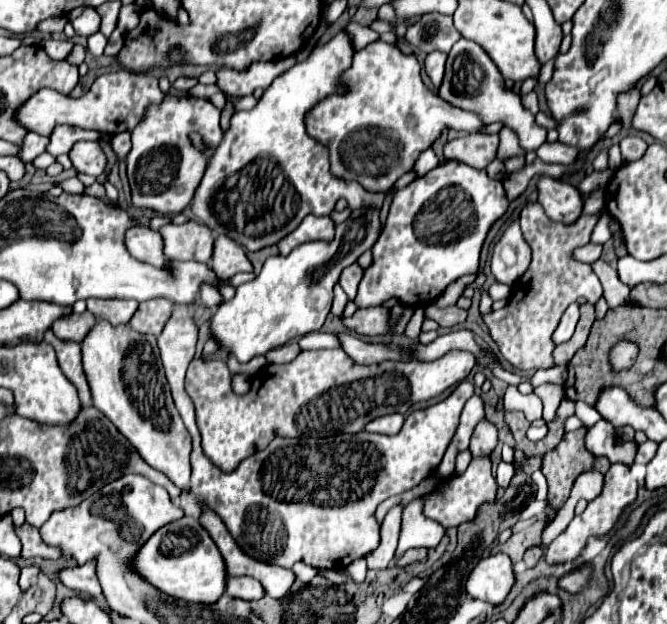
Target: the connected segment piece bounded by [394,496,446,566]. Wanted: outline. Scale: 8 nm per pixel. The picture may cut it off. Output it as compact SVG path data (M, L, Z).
M414 498L402 512L402 528L400 528L400 540L394 554L394 566L402 558L408 548L434 548L440 544L442 536L446 534L446 528L424 516L424 498Z

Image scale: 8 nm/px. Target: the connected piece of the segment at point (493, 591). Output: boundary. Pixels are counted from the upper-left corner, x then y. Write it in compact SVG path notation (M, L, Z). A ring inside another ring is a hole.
M494 554L482 558L466 582L470 596L478 600L488 600L492 604L502 604L510 590L514 588L516 576L512 560L506 554Z

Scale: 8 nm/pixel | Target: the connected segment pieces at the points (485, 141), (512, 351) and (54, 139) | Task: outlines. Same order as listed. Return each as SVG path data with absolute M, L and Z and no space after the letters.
M468 134L464 138L454 138L444 146L444 158L454 158L466 162L468 166L486 168L498 150L498 134Z
M526 204L526 208L522 210L520 226L524 232L524 240L532 248L532 264L528 268L526 280L516 284L510 304L484 316L484 322L490 328L490 336L500 348L500 354L514 368L534 372L538 368L554 366L552 334L560 324L560 318L566 308L580 296L586 296L586 300L594 302L598 302L598 298L602 296L602 284L598 282L590 264L574 262L572 250L590 242L592 230L604 214L608 214L606 208L596 214L582 214L582 218L578 218L574 226L562 226L560 222L550 220L540 204Z
M56 126L48 140L50 142L46 146L46 152L50 152L52 156L60 156L60 154L68 154L74 142L100 140L100 134L96 130L82 130L76 126Z

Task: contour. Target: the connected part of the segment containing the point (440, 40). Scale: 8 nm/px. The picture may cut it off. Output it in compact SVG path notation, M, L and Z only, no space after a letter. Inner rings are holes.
M434 12L422 16L422 20L410 26L406 32L406 42L412 46L418 58L424 58L434 50L448 52L458 38L460 34L452 24L452 16Z

